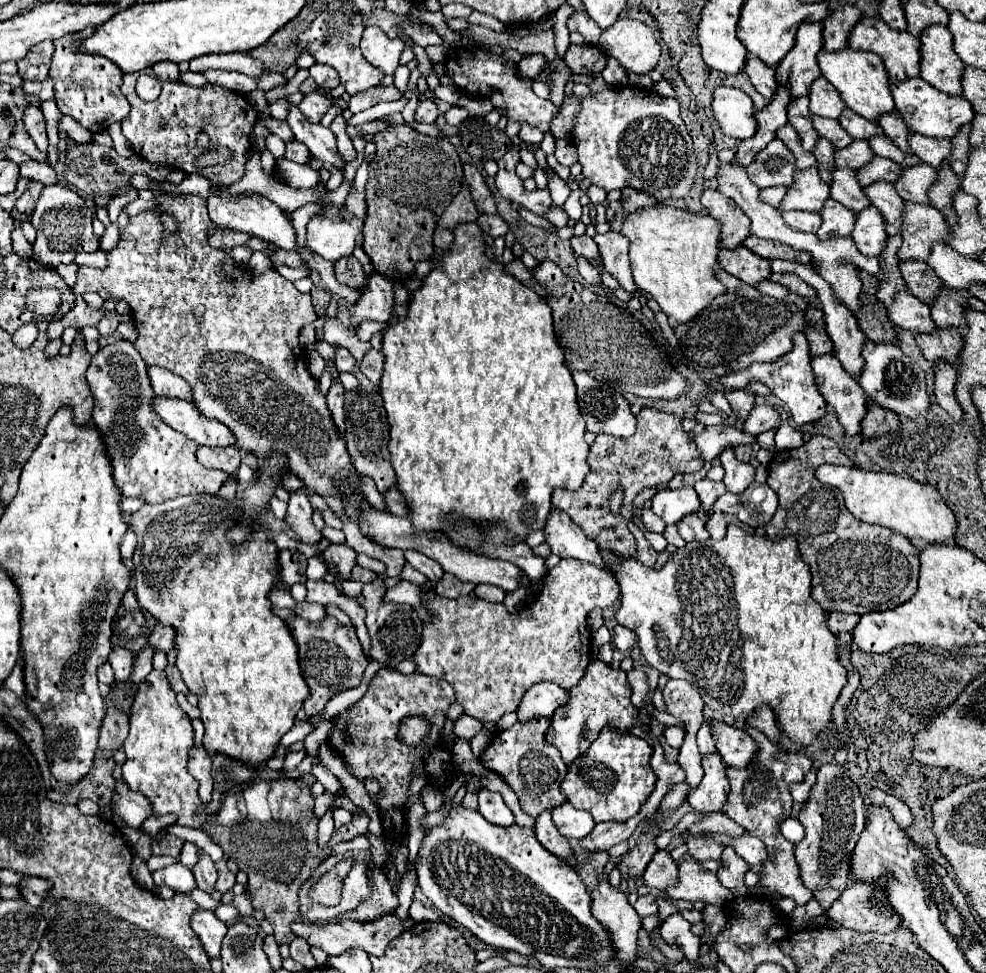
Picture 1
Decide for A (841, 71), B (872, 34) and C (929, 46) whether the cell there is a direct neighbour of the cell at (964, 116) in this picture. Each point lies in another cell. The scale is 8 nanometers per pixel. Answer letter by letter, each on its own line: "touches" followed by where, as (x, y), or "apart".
A: touches (891, 94)
B: touches (904, 79)
C: touches (937, 88)

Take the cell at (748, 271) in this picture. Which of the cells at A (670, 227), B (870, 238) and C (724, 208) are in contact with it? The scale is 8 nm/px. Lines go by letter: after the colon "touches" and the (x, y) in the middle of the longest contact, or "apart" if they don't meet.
A: touches (717, 256)
B: apart
C: touches (730, 248)

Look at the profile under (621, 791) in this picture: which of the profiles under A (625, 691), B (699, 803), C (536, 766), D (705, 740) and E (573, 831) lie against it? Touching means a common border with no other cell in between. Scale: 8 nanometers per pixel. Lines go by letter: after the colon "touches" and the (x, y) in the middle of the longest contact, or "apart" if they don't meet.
A: touches (596, 737)
B: apart
C: touches (561, 782)
D: apart
E: touches (582, 809)

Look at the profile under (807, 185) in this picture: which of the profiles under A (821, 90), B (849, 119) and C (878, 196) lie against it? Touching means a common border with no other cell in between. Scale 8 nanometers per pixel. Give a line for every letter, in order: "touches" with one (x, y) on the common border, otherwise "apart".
A: apart
B: apart
C: apart

